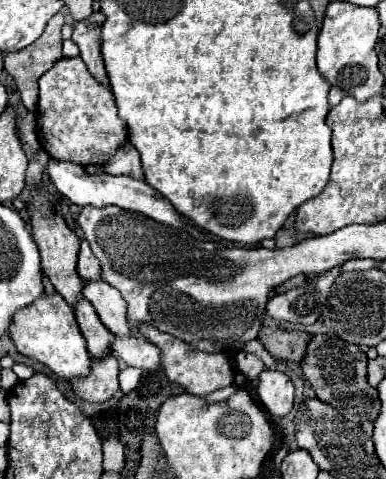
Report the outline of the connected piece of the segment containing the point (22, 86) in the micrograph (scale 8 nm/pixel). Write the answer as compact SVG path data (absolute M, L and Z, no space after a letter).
M55 14L45 32L27 48L15 52L9 62L9 74L15 78L21 100L27 110L37 108L37 80L63 56L61 54L61 26L65 24L65 14Z

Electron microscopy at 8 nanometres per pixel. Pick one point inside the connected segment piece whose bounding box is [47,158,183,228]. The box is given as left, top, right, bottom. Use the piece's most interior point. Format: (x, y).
(83, 189)

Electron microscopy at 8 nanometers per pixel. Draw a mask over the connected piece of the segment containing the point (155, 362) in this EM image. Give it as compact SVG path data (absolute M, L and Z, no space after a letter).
M115 336L111 352L121 358L127 366L153 372L159 368L159 348L141 336Z

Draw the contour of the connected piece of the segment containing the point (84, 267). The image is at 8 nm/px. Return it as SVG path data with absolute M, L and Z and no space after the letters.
M85 240L81 242L77 268L79 268L79 276L83 276L83 280L99 280L99 260L95 258L95 254L91 252L91 248Z

